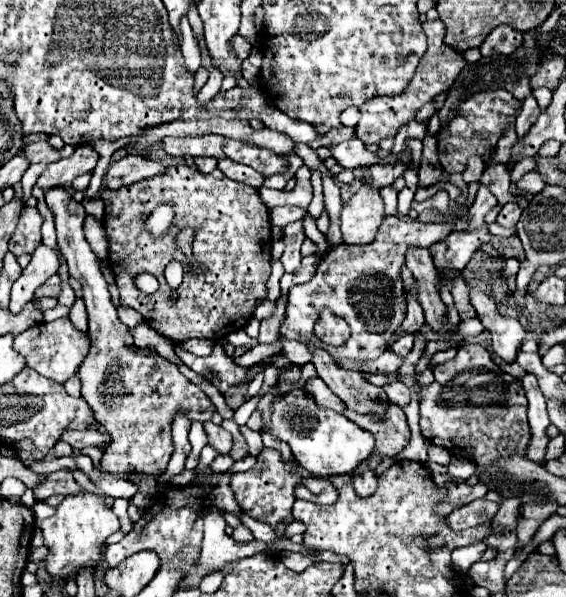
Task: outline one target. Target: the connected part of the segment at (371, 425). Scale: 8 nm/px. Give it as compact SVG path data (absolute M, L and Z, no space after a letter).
M396 403L386 405L386 411L382 417L376 417L374 413L356 413L352 409L344 409L344 415L354 421L364 431L370 431L376 439L374 455L398 455L410 441L410 429L406 423L406 415L402 407Z

